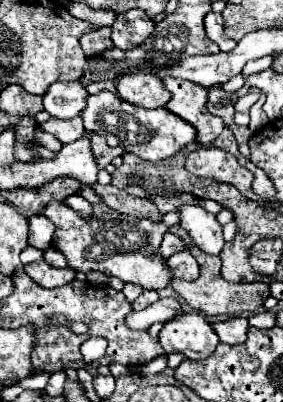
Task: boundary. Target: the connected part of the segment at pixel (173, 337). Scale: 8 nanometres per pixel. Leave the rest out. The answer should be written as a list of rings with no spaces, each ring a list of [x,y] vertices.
[[[182,312],[166,322],[158,334],[158,340],[164,354],[182,352],[190,360],[208,358],[220,342],[210,322],[198,312]]]

